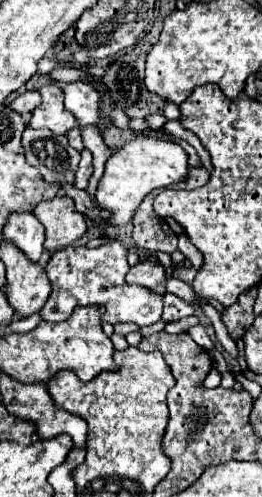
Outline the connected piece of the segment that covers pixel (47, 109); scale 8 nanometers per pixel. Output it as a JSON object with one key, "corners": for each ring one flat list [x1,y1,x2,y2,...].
{"corners":[[49,83,49,85,43,85,39,93,43,101,33,111,33,117,29,123,33,129,47,127,57,135,65,135,69,129,77,125,77,119,73,119,73,115,69,115,69,111,63,105,63,91,59,87]]}

